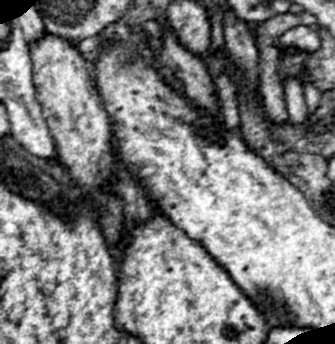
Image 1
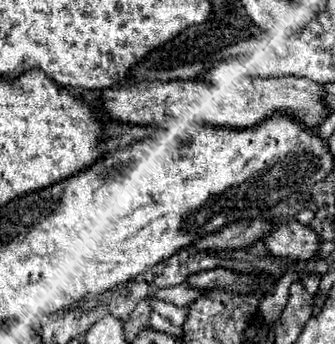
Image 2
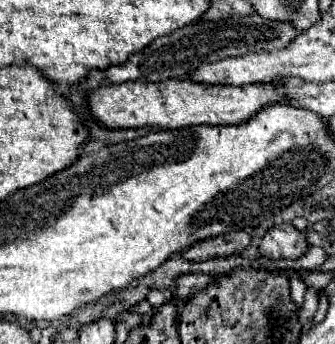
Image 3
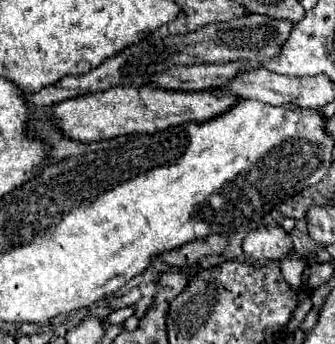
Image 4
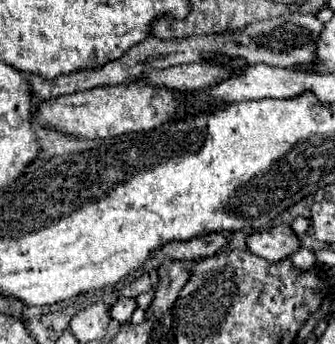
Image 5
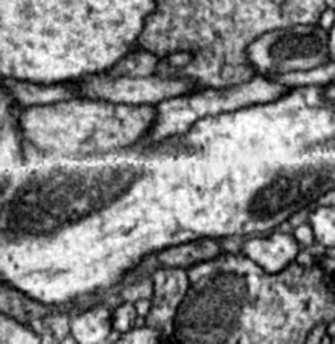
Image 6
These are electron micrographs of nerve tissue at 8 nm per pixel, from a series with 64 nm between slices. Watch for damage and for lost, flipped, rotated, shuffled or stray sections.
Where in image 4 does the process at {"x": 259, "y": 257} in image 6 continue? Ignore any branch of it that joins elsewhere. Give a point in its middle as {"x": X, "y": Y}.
{"x": 270, "y": 243}

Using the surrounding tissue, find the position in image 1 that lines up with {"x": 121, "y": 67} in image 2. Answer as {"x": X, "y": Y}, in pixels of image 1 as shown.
{"x": 83, "y": 252}

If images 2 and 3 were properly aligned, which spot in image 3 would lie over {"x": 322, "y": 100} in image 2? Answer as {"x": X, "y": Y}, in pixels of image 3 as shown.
{"x": 319, "y": 103}

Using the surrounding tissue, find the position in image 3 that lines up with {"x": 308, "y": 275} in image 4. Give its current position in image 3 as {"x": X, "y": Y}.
{"x": 318, "y": 278}

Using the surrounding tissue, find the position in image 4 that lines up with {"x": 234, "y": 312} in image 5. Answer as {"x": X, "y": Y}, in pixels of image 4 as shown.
{"x": 226, "y": 317}

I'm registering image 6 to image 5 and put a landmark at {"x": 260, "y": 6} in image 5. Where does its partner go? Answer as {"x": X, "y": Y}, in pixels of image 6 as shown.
{"x": 256, "y": 11}

